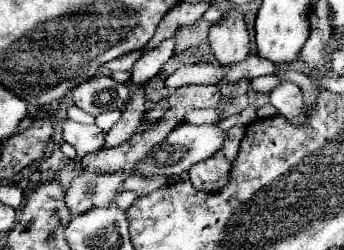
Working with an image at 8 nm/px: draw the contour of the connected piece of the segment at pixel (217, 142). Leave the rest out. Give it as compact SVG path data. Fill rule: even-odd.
M179 125L169 133L169 137L153 147L149 155L143 159L143 163L137 163L137 173L139 175L165 175L165 177L175 177L181 175L183 171L189 171L191 165L209 159L215 151L221 149L225 139L225 133L219 129L219 125Z

